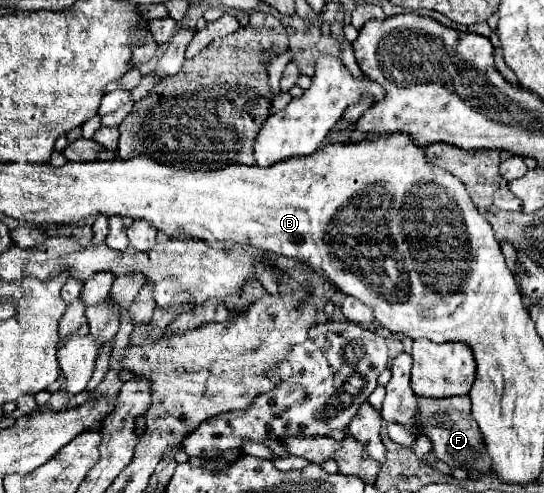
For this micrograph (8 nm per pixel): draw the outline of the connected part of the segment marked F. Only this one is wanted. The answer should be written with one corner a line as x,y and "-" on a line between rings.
451,396
451,398
419,398
419,412
417,412
417,430
419,434
427,436
433,444
433,452
439,460
449,464
451,468
463,468
463,470
477,470
477,472
489,472
489,458
481,454
483,442
481,432
471,416
471,400
469,396

